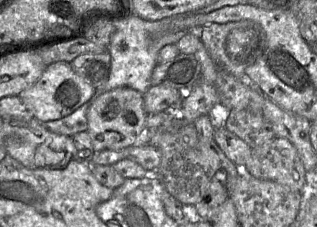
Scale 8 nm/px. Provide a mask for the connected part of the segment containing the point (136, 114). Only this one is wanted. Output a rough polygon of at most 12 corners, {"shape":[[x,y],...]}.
{"shape":[[119,87],[92,99],[95,152],[121,150],[147,132],[144,94]]}

